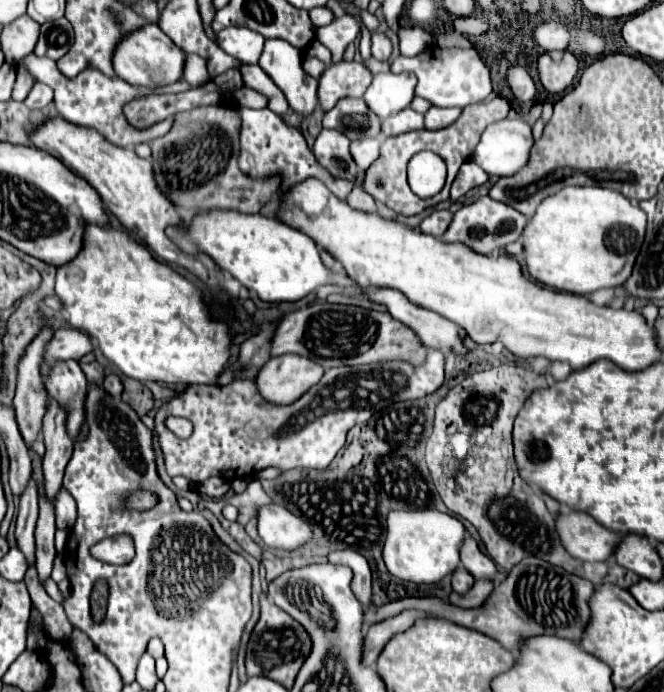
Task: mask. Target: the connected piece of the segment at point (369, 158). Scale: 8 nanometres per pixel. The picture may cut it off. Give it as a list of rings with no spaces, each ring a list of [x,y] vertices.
[[[362,138],[362,140],[354,140],[350,144],[350,154],[354,156],[358,168],[360,168],[360,176],[368,170],[368,166],[378,158],[380,154],[380,140],[378,138]]]

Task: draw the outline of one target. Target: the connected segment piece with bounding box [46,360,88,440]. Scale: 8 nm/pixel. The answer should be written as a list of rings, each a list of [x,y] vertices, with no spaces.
[[[66,360],[66,364],[58,364],[54,372],[50,372],[50,380],[46,384],[48,394],[66,410],[66,432],[74,440],[80,436],[82,426],[86,424],[84,402],[86,402],[86,376],[78,362]]]

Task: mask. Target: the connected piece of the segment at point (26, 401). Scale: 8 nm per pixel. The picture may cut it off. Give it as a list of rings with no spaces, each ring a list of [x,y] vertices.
[[[42,328],[40,334],[26,348],[24,358],[18,364],[18,382],[14,396],[14,410],[20,434],[26,442],[32,442],[42,432],[42,416],[46,406],[46,392],[42,392],[42,376],[38,360],[42,358],[42,344],[50,340],[52,330]]]

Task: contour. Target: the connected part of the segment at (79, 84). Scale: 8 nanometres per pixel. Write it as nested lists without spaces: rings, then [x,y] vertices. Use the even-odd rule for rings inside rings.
[[[34,54],[24,56],[18,62],[18,66],[24,68],[26,72],[30,72],[34,82],[42,82],[54,90],[54,104],[56,104],[56,112],[60,118],[64,118],[76,126],[86,126],[86,128],[98,130],[114,146],[134,148],[136,138],[138,138],[138,144],[148,144],[150,140],[162,138],[172,128],[172,124],[164,124],[164,122],[156,124],[154,128],[146,128],[146,132],[138,132],[136,128],[130,128],[126,124],[126,120],[122,120],[122,104],[126,104],[132,98],[144,96],[150,90],[134,88],[134,86],[126,84],[122,78],[108,78],[108,76],[102,76],[98,70],[86,70],[86,72],[80,72],[74,80],[66,80],[66,76],[62,76],[58,72],[54,60],[38,58]],[[136,132],[138,132],[138,136],[136,136]]]

